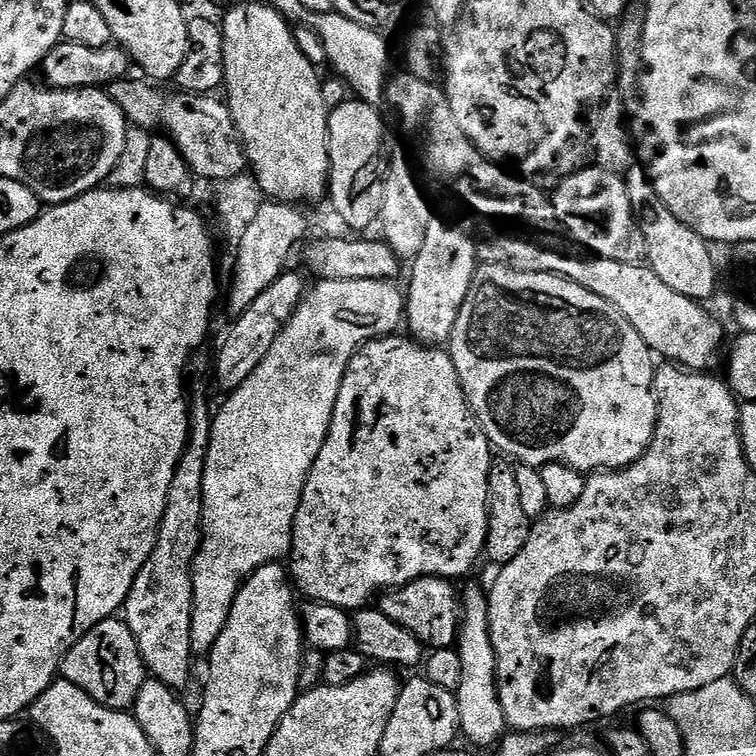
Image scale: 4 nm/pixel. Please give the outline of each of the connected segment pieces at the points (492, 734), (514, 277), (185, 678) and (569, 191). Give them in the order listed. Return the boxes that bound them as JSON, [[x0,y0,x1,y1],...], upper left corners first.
[[455,589,509,749],[450,263,657,474],[122,380,214,690],[551,168,647,264]]

